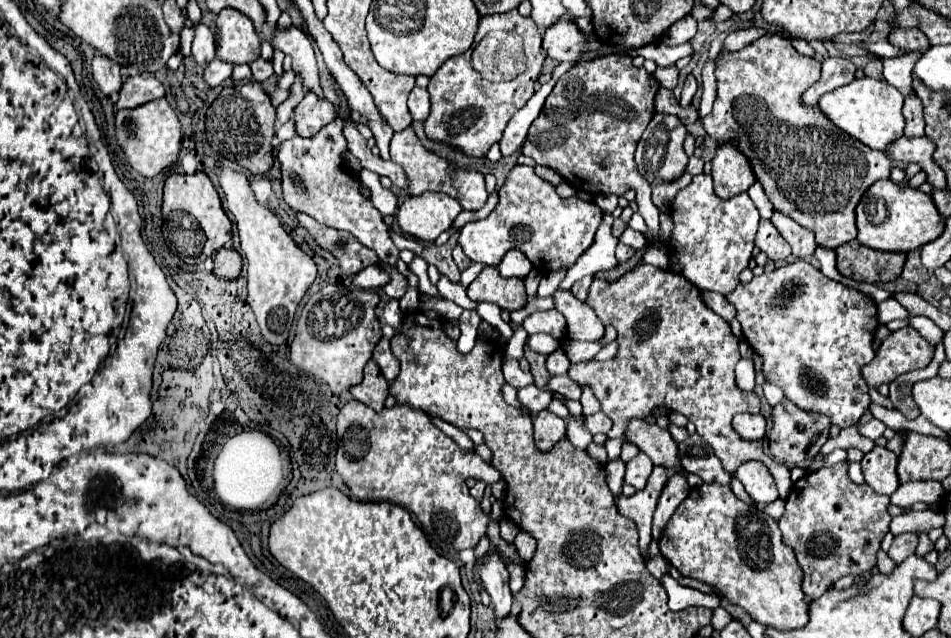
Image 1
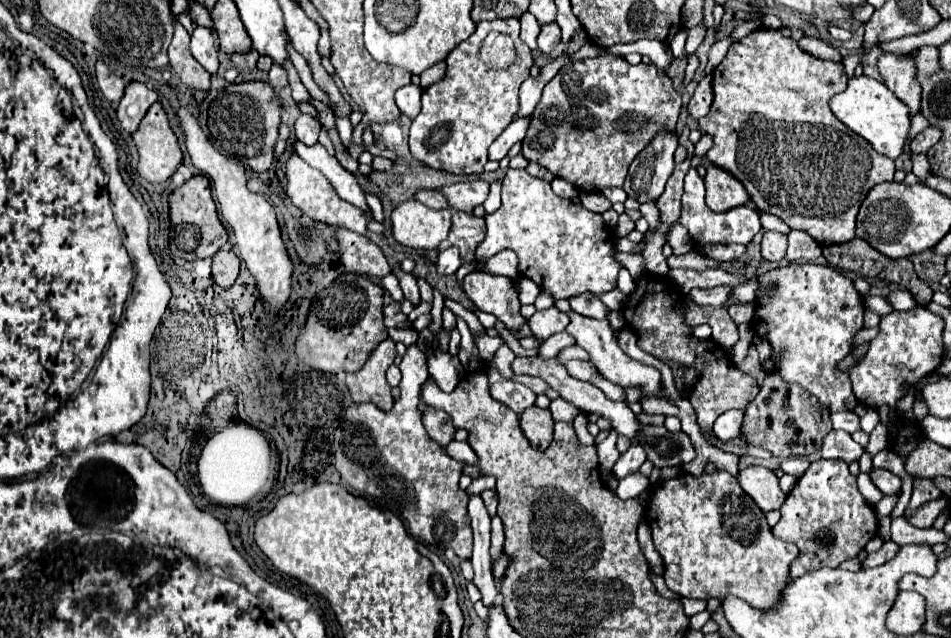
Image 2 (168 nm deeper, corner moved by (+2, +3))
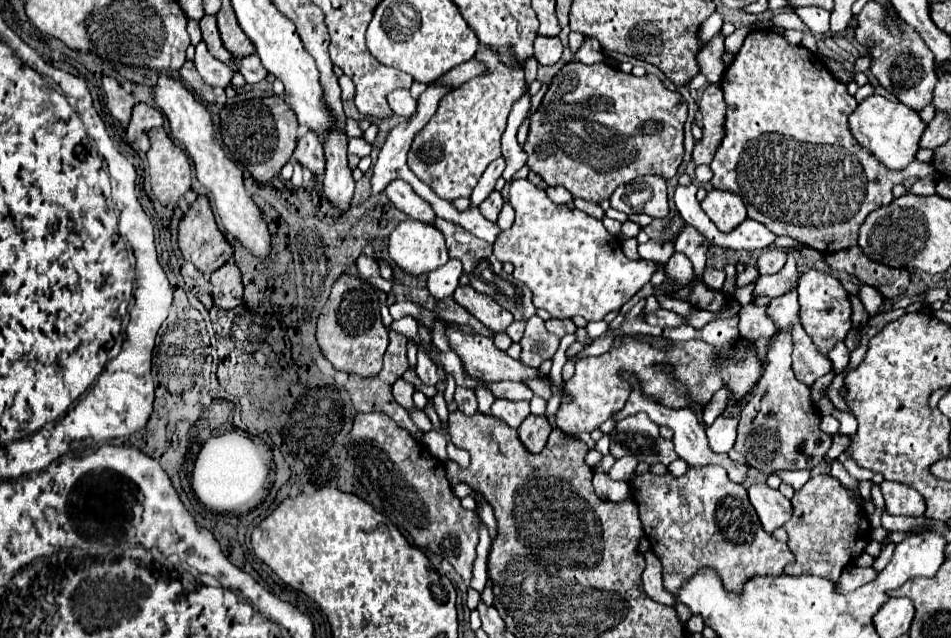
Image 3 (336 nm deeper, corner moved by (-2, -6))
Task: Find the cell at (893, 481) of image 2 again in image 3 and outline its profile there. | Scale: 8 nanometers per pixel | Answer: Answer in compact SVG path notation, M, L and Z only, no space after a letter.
M882 481L880 489L886 501L886 511L890 515L908 515L908 517L924 515L924 499L922 495L918 495L916 489L894 481Z

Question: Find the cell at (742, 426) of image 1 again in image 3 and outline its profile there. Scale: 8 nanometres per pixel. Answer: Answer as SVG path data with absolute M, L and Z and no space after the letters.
M718 417L712 423L712 427L706 429L706 435L708 435L712 451L716 451L716 453L728 453L734 447L736 427L738 427L738 419Z

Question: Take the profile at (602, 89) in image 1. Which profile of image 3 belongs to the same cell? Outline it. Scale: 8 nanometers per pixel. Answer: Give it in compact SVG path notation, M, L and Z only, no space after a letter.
M570 61L562 67L560 75L556 75L548 87L548 93L544 95L540 107L536 109L536 113L530 117L530 133L528 133L528 139L526 139L526 145L524 145L524 151L528 153L528 161L526 165L538 173L548 185L562 185L566 187L574 197L580 197L580 199L586 199L586 201L594 201L594 203L600 203L602 199L610 199L610 195L614 193L614 189L618 185L624 185L636 177L642 177L642 175L648 175L648 173L654 173L654 175L662 175L664 179L670 179L676 175L676 169L678 165L682 163L682 155L684 155L684 121L688 117L688 105L684 101L684 97L678 93L678 91L670 91L664 87L664 83L656 77L656 75L644 75L644 77L636 77L636 75L628 75L628 73L622 73L620 69L616 67L610 67L606 63L596 63L596 65L584 65L580 61Z

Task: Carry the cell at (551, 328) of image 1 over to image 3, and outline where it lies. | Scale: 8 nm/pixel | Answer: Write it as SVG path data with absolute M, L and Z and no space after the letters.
M548 319L546 321L546 329L552 333L552 335L558 335L558 337L564 337L568 333L574 333L576 331L576 325L572 319Z

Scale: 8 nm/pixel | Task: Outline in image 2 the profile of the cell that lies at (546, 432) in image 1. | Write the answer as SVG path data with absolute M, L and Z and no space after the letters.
M532 406L520 414L520 428L532 448L538 448L538 450L548 448L548 444L552 442L552 426L554 426L554 420L550 410Z

